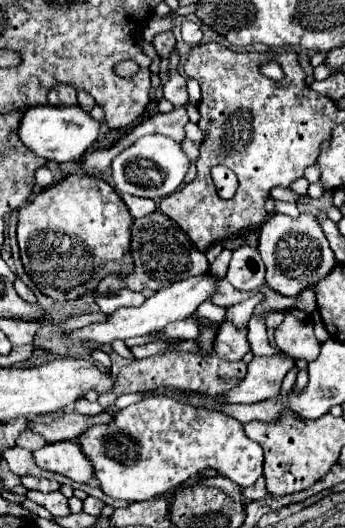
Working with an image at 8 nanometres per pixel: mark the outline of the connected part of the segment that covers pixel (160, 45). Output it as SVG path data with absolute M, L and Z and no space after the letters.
M161 32L161 34L157 34L153 38L153 46L155 46L155 50L157 50L157 54L161 58L169 58L169 54L175 48L175 36L173 36L173 32Z

